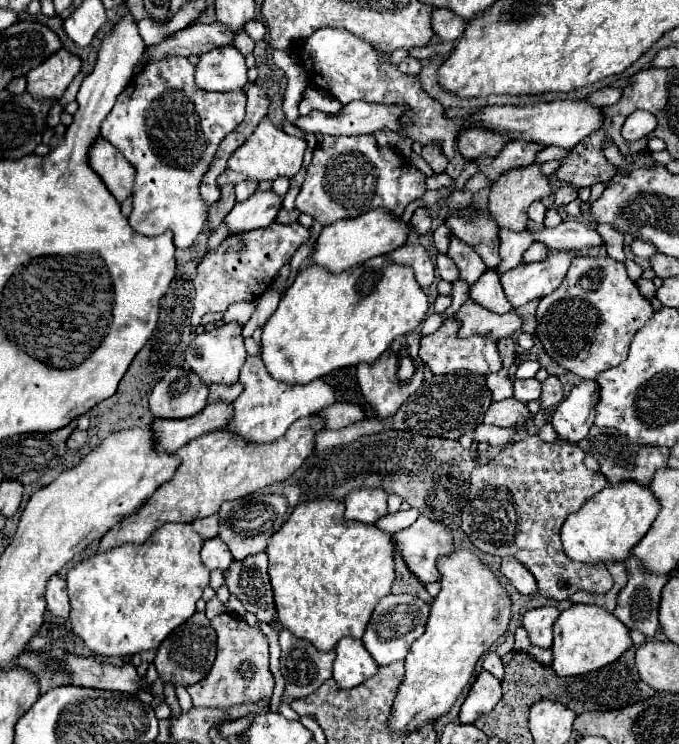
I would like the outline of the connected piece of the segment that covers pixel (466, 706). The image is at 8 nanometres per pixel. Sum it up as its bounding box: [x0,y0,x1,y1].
[459,672,501,724]

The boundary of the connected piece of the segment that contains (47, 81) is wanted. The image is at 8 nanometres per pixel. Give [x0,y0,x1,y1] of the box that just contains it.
[27,50,81,100]

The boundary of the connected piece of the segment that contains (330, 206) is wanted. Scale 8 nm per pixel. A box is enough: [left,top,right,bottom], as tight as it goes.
[295,136,425,226]

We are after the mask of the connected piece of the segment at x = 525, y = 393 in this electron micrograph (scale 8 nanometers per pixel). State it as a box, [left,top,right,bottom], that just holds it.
[513,378,541,404]

